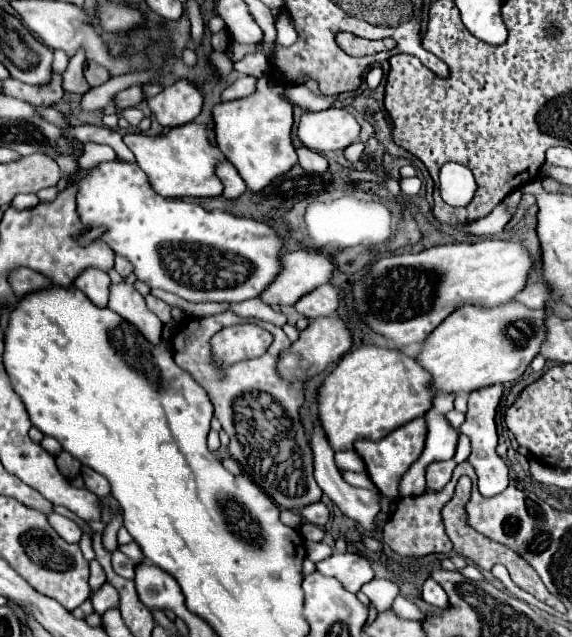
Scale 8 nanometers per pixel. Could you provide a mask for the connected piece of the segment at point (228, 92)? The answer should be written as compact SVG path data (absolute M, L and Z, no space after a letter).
M246 76L238 79L221 93L221 100L223 102L231 101L252 94L256 90L257 80L254 76Z

